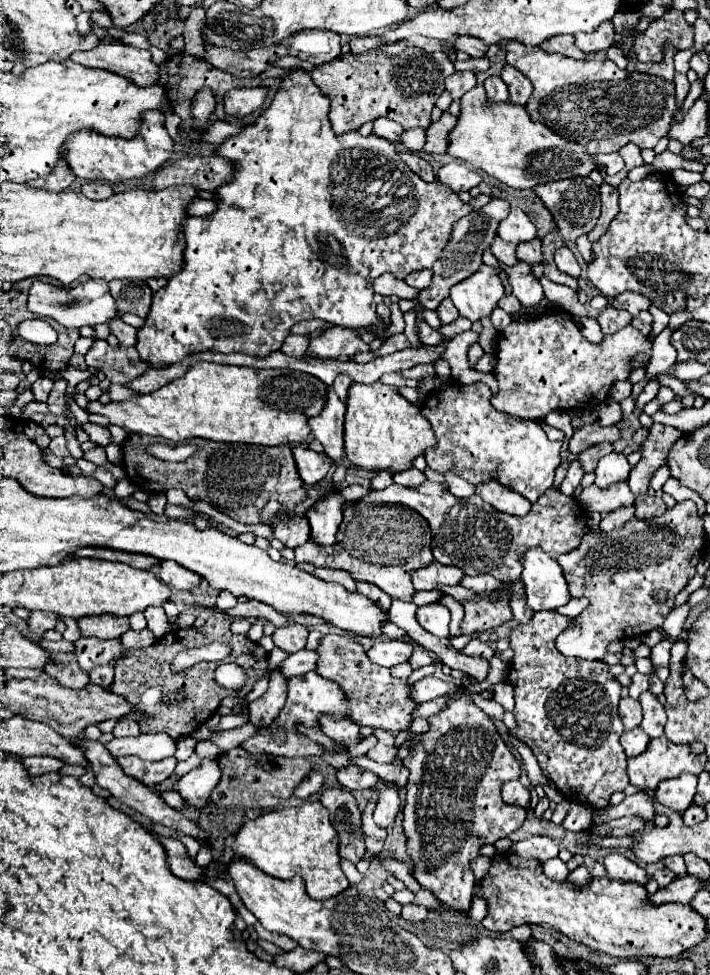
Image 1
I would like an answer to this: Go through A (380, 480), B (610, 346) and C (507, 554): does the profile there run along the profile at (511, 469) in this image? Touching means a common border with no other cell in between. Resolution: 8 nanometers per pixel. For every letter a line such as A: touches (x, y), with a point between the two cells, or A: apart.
A: apart
B: touches (509, 414)
C: touches (542, 495)

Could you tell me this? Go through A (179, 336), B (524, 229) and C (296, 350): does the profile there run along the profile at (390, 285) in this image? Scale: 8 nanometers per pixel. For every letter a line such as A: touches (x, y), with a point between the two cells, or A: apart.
A: touches (382, 275)
B: apart
C: apart

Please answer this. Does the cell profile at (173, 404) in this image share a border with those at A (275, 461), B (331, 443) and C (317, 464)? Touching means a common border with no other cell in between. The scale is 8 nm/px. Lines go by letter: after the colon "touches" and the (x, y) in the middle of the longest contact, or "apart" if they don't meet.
A: touches (243, 442)
B: touches (318, 413)
C: touches (299, 444)

